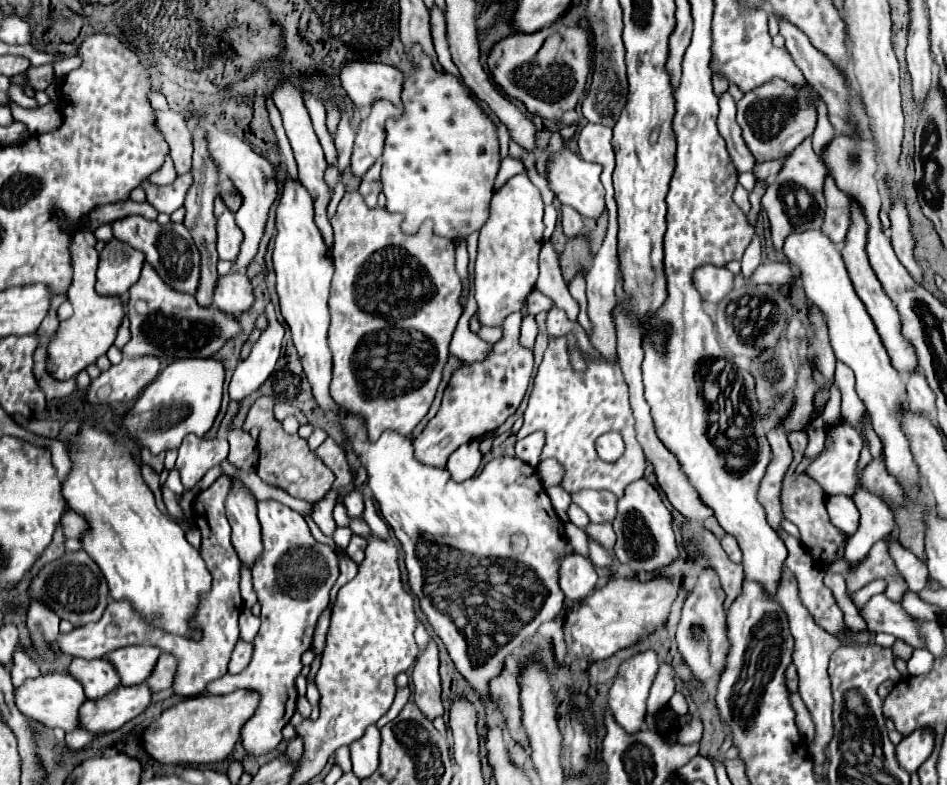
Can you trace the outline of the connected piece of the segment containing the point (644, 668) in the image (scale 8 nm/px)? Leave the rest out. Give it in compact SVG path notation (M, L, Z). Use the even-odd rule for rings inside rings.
M643 651L631 659L627 659L621 667L619 667L619 675L617 679L611 683L611 689L609 689L609 707L611 707L611 713L615 717L615 721L629 733L637 733L643 729L643 723L645 723L645 715L647 715L647 697L649 697L649 689L655 681L655 675L657 675L657 669L659 669L659 661L657 661L657 655L653 651Z

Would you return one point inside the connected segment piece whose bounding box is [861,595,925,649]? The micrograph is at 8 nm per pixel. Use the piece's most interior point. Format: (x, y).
(883, 616)

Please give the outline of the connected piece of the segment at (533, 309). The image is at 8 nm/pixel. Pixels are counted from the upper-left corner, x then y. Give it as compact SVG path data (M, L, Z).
M537 289L533 293L529 293L527 303L529 303L529 313L531 315L537 315L541 311L549 311L553 307L553 301L547 295L543 295L541 291L537 291Z

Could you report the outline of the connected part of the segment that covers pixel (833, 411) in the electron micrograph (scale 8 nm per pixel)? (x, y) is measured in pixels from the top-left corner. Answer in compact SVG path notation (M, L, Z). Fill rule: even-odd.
M830 388L830 399L825 405L823 414L821 416L824 423L827 425L835 424L840 418L840 405L841 405L840 392L837 393L837 395L839 395L839 401L833 401L833 399L831 399L831 388Z

